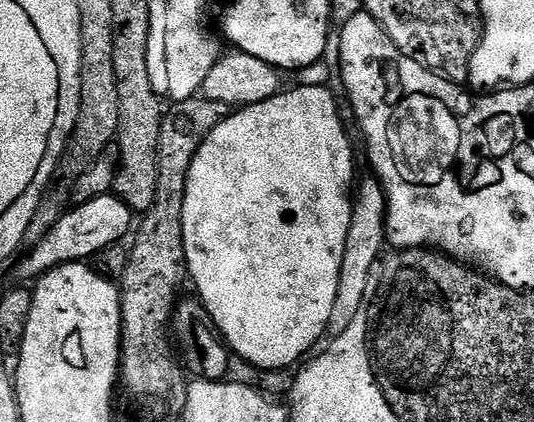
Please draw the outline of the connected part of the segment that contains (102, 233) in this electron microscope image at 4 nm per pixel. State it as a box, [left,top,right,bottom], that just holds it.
[17,193,129,280]

